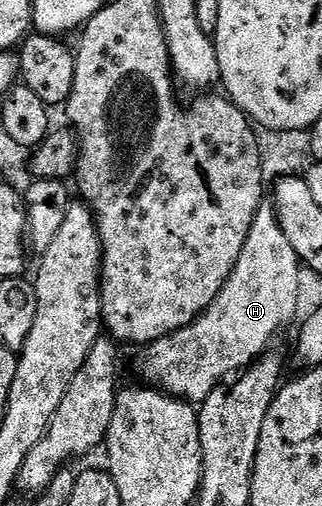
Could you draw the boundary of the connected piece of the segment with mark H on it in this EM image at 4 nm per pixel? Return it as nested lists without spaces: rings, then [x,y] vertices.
[[[263,203],[252,224],[252,230],[244,244],[244,250],[228,278],[228,282],[220,290],[220,294],[208,306],[203,316],[179,332],[165,336],[149,345],[146,357],[142,360],[142,376],[147,385],[178,397],[187,402],[201,402],[212,394],[215,388],[223,383],[229,372],[241,373],[259,358],[266,355],[270,344],[298,316],[297,298],[299,297],[299,277],[304,267],[298,259],[296,250],[288,238],[284,238],[282,221],[278,219],[275,205]]]

